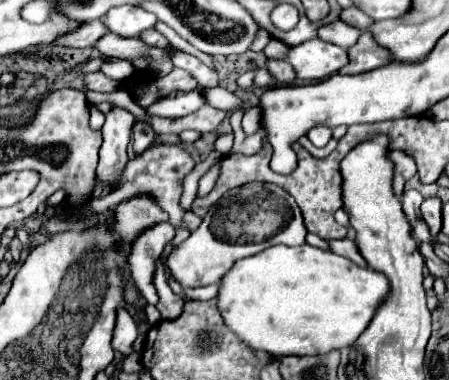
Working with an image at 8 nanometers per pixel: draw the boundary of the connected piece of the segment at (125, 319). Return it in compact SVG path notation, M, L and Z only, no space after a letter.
M120 312L118 314L118 324L116 324L116 334L114 334L114 340L112 340L112 346L116 352L129 355L134 352L133 343L138 336L138 328L133 318L128 312Z

